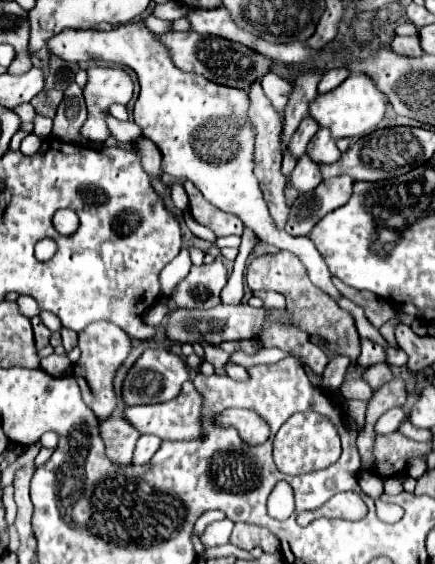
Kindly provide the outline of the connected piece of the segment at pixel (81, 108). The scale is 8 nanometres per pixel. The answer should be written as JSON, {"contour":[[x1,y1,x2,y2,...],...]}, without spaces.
{"contour":[[71,83,53,117,53,135,69,143,79,143,81,141,79,127,83,125,85,119,87,111,85,111,83,91,77,83]]}

